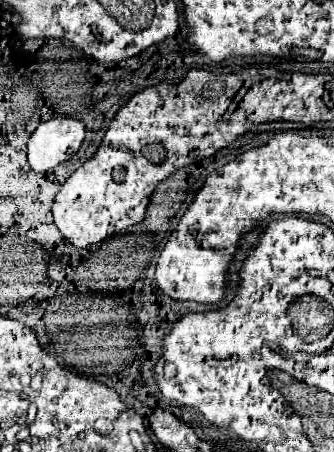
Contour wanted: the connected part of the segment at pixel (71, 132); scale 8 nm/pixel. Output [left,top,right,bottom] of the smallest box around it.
[29,116,85,172]

